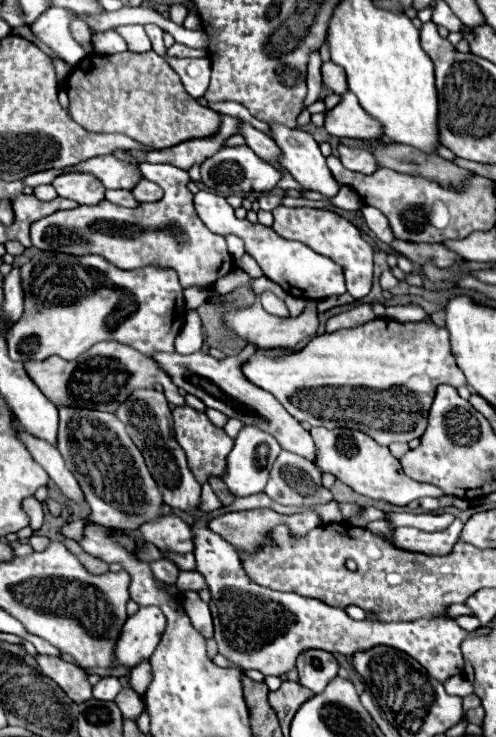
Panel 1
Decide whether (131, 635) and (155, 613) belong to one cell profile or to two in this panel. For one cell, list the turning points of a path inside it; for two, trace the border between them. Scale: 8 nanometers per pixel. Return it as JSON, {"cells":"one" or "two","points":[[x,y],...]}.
{"cells":"one","points":[[142,619]]}

